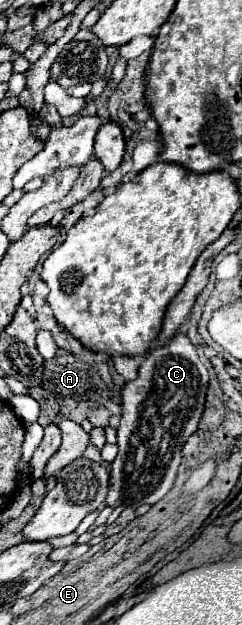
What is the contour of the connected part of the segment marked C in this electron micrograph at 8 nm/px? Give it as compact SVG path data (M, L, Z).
M183 333L145 355L139 377L123 387L123 415L117 429L119 453L111 463L105 505L137 509L143 503L155 505L169 493L181 463L181 447L197 431L203 415L207 383L209 373Z

